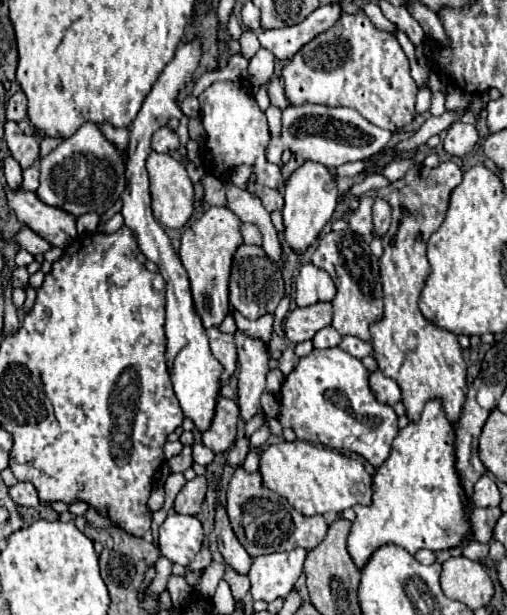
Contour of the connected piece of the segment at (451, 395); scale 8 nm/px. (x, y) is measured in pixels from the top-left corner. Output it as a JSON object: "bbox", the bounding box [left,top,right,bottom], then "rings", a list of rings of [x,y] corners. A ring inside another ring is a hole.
{"bbox":[371,160,465,420],"rings":[[[453,160],[439,162],[435,168],[415,164],[407,170],[405,178],[391,182],[377,190],[377,198],[383,198],[391,206],[391,228],[383,236],[383,256],[379,260],[381,284],[383,284],[383,316],[371,324],[371,344],[379,370],[393,378],[401,392],[409,420],[419,420],[419,414],[427,400],[441,398],[449,420],[457,420],[461,404],[465,400],[465,362],[457,336],[449,330],[435,326],[423,318],[417,302],[425,278],[429,274],[429,262],[425,246],[429,236],[441,226],[451,190],[463,180],[463,170]]]}

